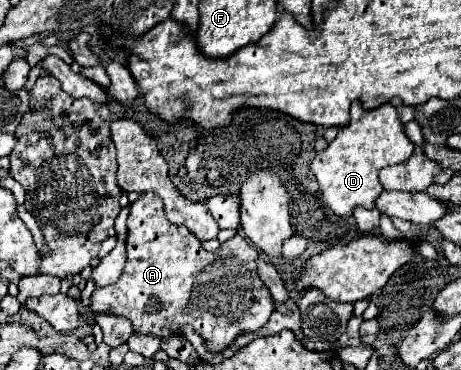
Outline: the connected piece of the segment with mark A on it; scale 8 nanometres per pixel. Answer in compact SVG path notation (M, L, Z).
M146 192L136 202L132 202L126 234L128 258L124 272L118 282L104 288L96 286L90 296L92 312L124 316L132 322L136 334L150 334L160 340L178 336L184 328L192 328L196 334L202 336L204 346L210 354L220 354L240 334L256 332L268 322L270 314L274 312L272 294L268 292L266 284L260 280L256 270L258 250L246 238L236 234L234 238L222 242L216 252L208 252L198 246L200 240L188 228L168 222L164 214L164 204L154 192Z

